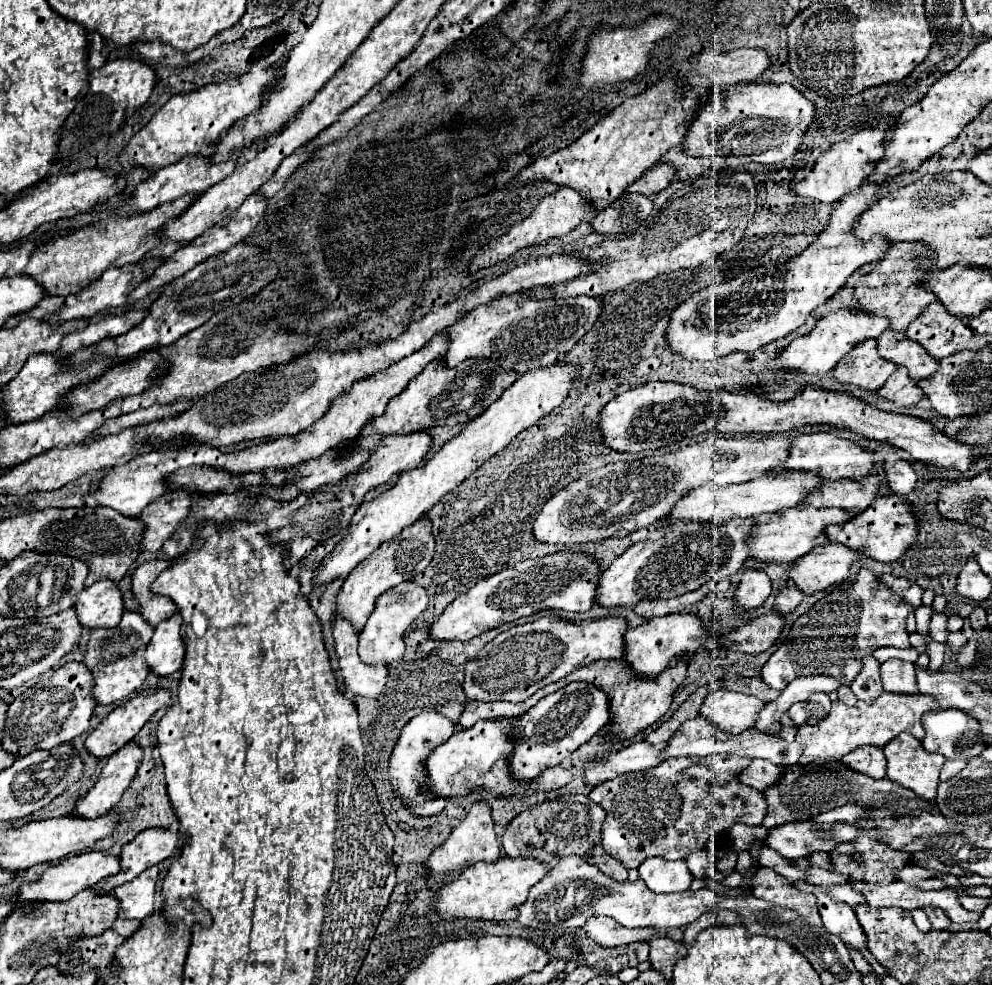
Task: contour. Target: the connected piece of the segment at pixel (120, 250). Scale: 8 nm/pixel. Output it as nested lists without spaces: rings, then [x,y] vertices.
[[[199,195],[179,197],[179,201],[159,205],[159,209],[135,213],[135,217],[119,217],[115,221],[109,221],[103,229],[83,227],[71,237],[53,237],[51,241],[47,241],[47,245],[43,245],[43,249],[39,249],[39,253],[31,253],[31,261],[27,263],[27,269],[23,269],[23,273],[35,277],[35,281],[39,281],[43,289],[47,289],[47,295],[67,297],[69,293],[79,293],[89,283],[97,281],[105,269],[139,263],[143,255],[159,245],[159,233],[163,225],[179,217],[187,207],[191,207],[191,201],[195,201],[197,197]]]

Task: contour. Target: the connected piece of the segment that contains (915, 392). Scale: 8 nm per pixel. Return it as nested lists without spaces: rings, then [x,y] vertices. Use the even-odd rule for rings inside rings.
[[[897,367],[893,371],[893,375],[887,379],[887,383],[881,389],[877,389],[877,395],[893,401],[897,407],[909,407],[923,399],[923,391],[907,375],[907,369],[903,369],[903,367]]]

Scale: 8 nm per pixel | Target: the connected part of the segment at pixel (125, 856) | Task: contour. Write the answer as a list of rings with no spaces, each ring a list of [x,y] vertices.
[[[147,829],[139,833],[131,843],[127,843],[119,855],[121,871],[107,881],[99,881],[95,885],[97,893],[113,893],[115,887],[135,879],[145,869],[161,863],[171,857],[185,845],[185,839],[179,831],[171,829]]]

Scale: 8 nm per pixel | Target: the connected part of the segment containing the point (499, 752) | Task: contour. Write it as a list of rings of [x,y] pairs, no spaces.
[[[495,719],[495,721],[479,721],[471,729],[457,729],[447,743],[439,743],[429,753],[425,761],[427,779],[423,783],[421,793],[431,797],[457,799],[457,797],[465,797],[473,789],[485,787],[495,797],[523,797],[527,793],[531,795],[539,791],[553,791],[569,785],[573,781],[573,773],[561,765],[543,771],[541,777],[531,783],[519,783],[511,777],[507,757],[513,749],[513,741],[509,735],[509,727],[513,723],[515,719]]]

